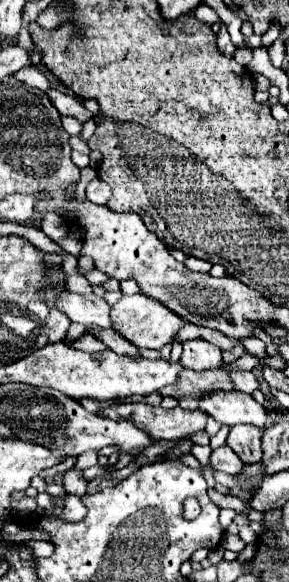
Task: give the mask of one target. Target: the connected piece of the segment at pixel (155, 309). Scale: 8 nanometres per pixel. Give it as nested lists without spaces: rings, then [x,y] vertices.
[[[140,293],[124,295],[116,305],[112,305],[110,321],[112,321],[112,329],[120,337],[124,337],[132,345],[136,345],[138,349],[162,349],[166,343],[172,343],[172,335],[176,335],[176,331],[180,329],[180,323],[182,323],[182,319],[178,315],[174,315],[164,305],[160,305],[154,299],[148,299],[146,295],[140,295]]]

